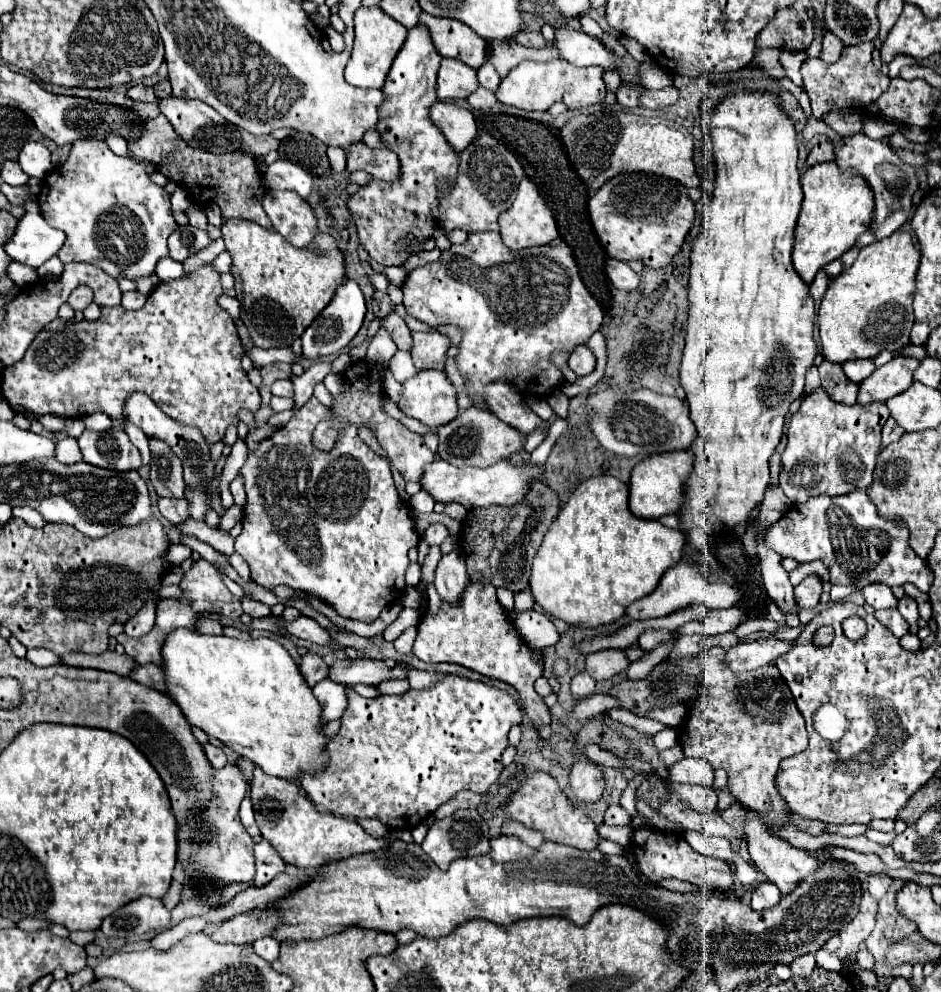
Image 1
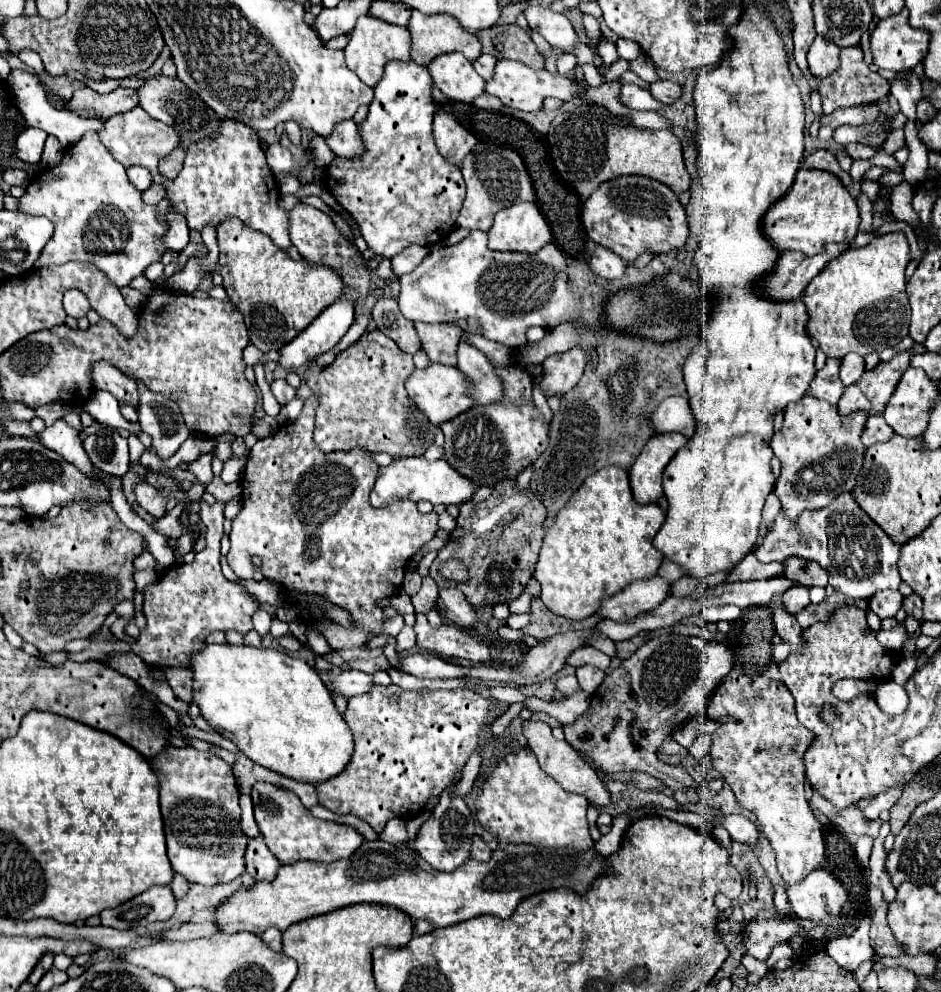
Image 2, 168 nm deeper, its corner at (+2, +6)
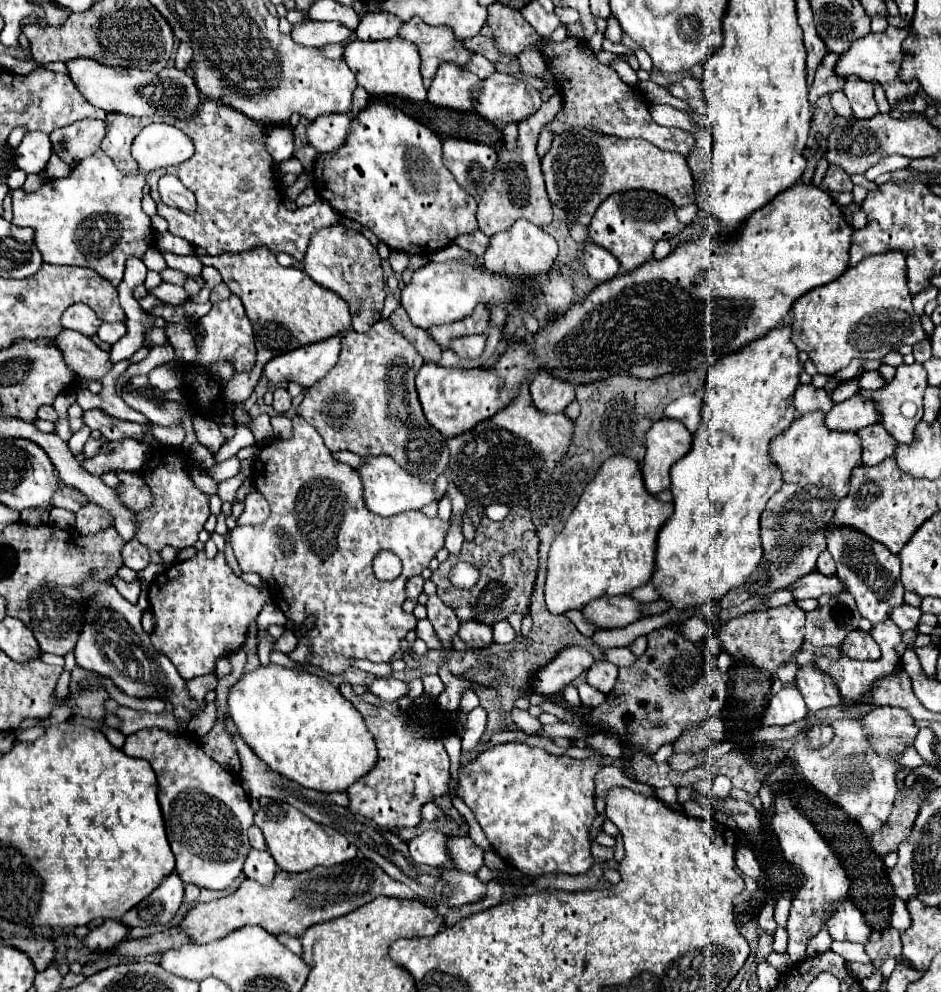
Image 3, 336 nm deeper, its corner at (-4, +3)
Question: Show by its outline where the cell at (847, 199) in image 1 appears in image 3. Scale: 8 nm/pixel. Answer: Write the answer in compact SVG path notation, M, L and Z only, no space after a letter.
M794 183L748 217L736 241L720 243L706 233L694 243L680 245L660 261L650 261L632 273L600 283L590 291L584 303L570 307L568 313L554 319L550 327L538 331L530 345L510 343L498 363L488 371L466 369L456 373L456 367L446 369L436 363L424 363L416 375L416 389L424 415L444 437L454 437L504 409L518 395L520 383L532 381L538 369L552 369L554 377L578 385L610 377L616 369L628 371L634 377L660 377L664 373L692 371L698 365L710 365L714 359L778 327L788 317L794 301L804 293L838 279L848 269L852 233L854 227L828 191L814 183Z

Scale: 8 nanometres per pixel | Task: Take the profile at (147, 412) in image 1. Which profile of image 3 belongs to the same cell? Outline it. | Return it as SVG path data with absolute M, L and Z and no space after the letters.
M64 329L56 339L56 345L62 349L66 363L70 369L78 373L78 377L88 381L102 381L102 377L114 367L110 355L92 343L90 337Z

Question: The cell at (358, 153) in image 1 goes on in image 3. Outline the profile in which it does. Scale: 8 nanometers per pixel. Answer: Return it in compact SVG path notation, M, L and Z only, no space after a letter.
M342 113L322 115L310 123L310 127L306 129L306 137L318 153L334 153L336 149L346 145L350 123L352 119Z

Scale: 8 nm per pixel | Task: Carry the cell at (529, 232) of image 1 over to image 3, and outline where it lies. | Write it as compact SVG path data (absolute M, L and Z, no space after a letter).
M518 219L510 229L504 229L490 237L490 245L484 253L484 265L492 273L504 273L510 277L534 277L546 273L556 261L556 255L558 255L558 243L550 233L534 225L532 221Z

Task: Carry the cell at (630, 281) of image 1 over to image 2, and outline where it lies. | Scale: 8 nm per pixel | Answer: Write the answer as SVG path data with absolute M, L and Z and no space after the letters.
M596 246L596 250L592 252L590 260L588 260L588 266L594 274L602 276L602 278L620 278L626 270L626 264L622 262L620 256L616 256L614 252L610 252L608 248L602 248L602 246Z

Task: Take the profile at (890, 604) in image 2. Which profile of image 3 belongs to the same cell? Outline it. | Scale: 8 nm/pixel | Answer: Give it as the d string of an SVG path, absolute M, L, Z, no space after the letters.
M902 603L900 607L894 607L890 611L890 619L904 631L904 629L916 629L918 621L920 621L920 609L910 607L908 603Z

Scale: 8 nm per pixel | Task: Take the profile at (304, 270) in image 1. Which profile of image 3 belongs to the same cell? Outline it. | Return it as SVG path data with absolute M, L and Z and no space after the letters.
M264 245L242 253L220 253L218 257L202 255L199 259L204 265L220 271L230 291L242 299L246 315L252 321L258 349L254 373L248 375L252 383L260 379L264 365L270 359L350 329L350 311L346 301L336 297L334 291L322 289L322 285L312 281L304 271L282 267L276 261L276 253Z

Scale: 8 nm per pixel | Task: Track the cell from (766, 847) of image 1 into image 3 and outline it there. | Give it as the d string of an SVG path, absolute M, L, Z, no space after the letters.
M840 901L838 907L832 909L832 913L826 917L826 927L830 937L836 941L868 943L870 927L850 901Z

